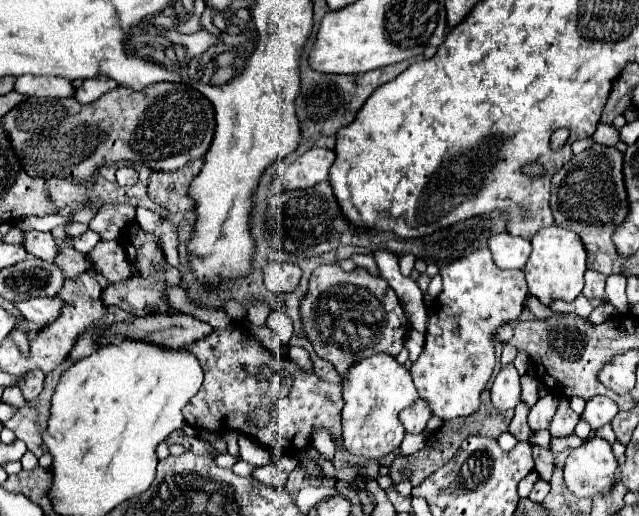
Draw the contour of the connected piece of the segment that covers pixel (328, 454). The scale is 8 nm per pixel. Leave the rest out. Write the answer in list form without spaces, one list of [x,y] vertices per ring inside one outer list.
[[[317,430],[317,432],[313,434],[311,446],[313,446],[325,460],[333,460],[333,456],[335,456],[335,442],[333,442],[329,430]]]

